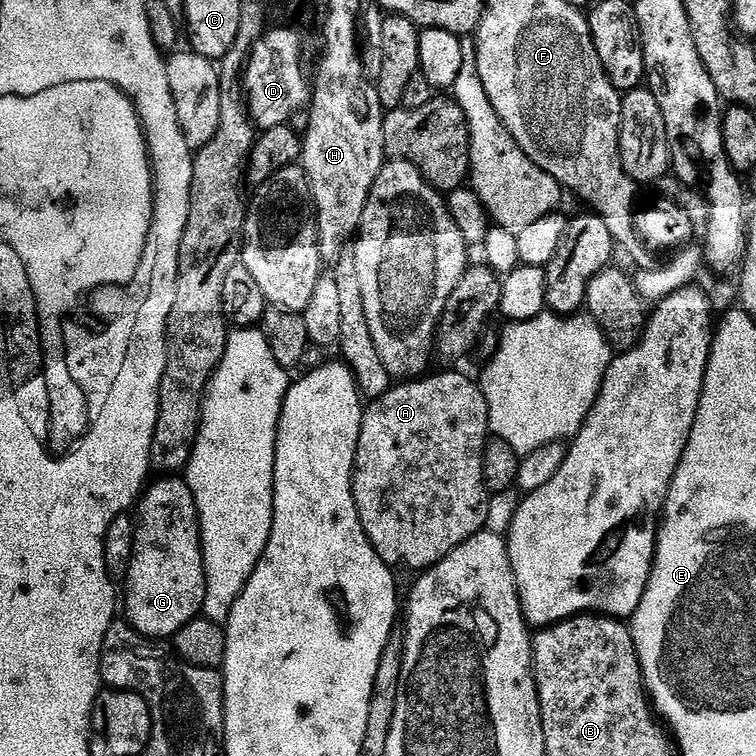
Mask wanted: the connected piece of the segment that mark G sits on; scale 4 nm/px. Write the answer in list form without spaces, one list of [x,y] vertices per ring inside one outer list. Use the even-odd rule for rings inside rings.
[[[146,512],[141,519],[143,527],[140,527],[140,535],[133,544],[132,561],[129,564],[126,583],[128,589],[123,589],[122,604],[128,607],[127,619],[133,628],[141,636],[149,638],[172,638],[176,632],[182,630],[192,620],[201,615],[204,607],[204,552],[200,549],[200,538],[194,538],[190,528],[190,544],[164,544],[166,530],[172,532],[172,526],[164,526],[166,514]]]

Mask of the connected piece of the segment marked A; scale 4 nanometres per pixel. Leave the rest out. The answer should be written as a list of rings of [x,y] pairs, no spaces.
[[[440,372],[437,376],[421,375],[419,378],[409,379],[407,382],[397,383],[388,389],[382,398],[371,401],[365,407],[360,437],[356,447],[356,468],[352,471],[352,493],[358,510],[358,518],[362,522],[362,530],[366,538],[374,546],[378,558],[386,562],[389,568],[409,568],[412,574],[419,574],[429,568],[433,568],[442,558],[446,558],[462,542],[466,542],[474,534],[485,531],[488,520],[488,499],[490,493],[484,484],[484,447],[490,439],[488,426],[488,403],[484,397],[484,389],[476,384],[468,376],[460,372]]]

